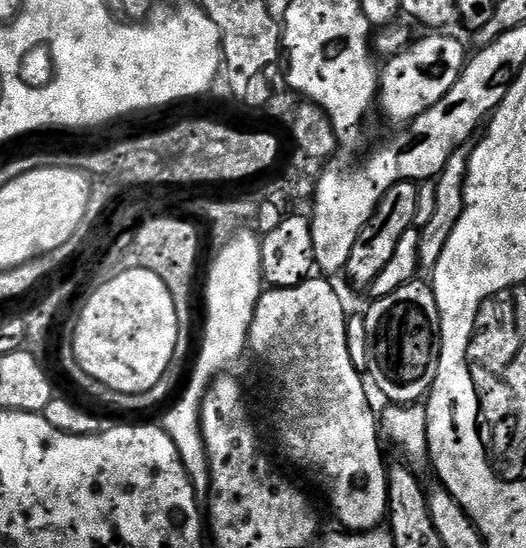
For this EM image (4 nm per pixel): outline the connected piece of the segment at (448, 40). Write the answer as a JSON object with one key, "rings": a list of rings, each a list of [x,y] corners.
{"rings":[[[424,34],[421,38],[413,39],[407,48],[383,65],[378,85],[378,108],[384,111],[384,116],[396,126],[407,126],[418,114],[430,110],[434,102],[442,102],[446,94],[450,94],[450,86],[458,82],[466,63],[464,44],[456,36],[448,34]]]}

